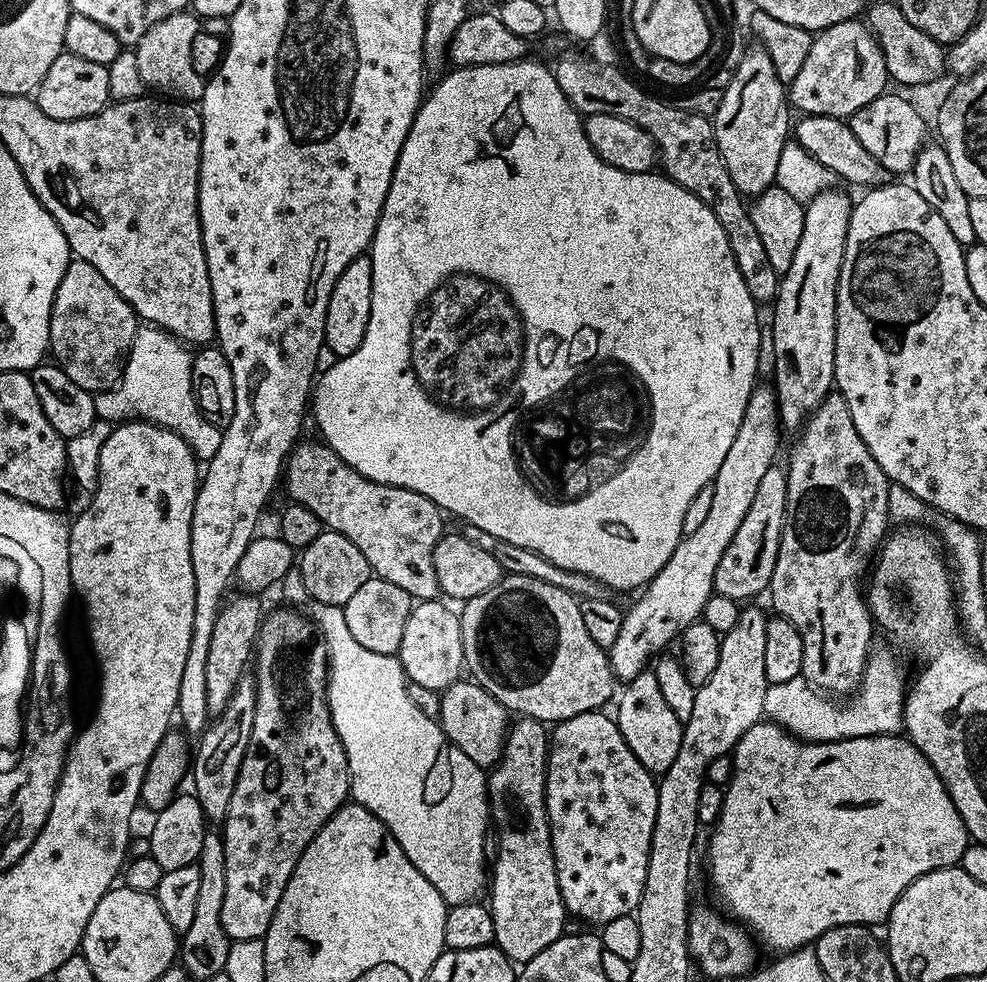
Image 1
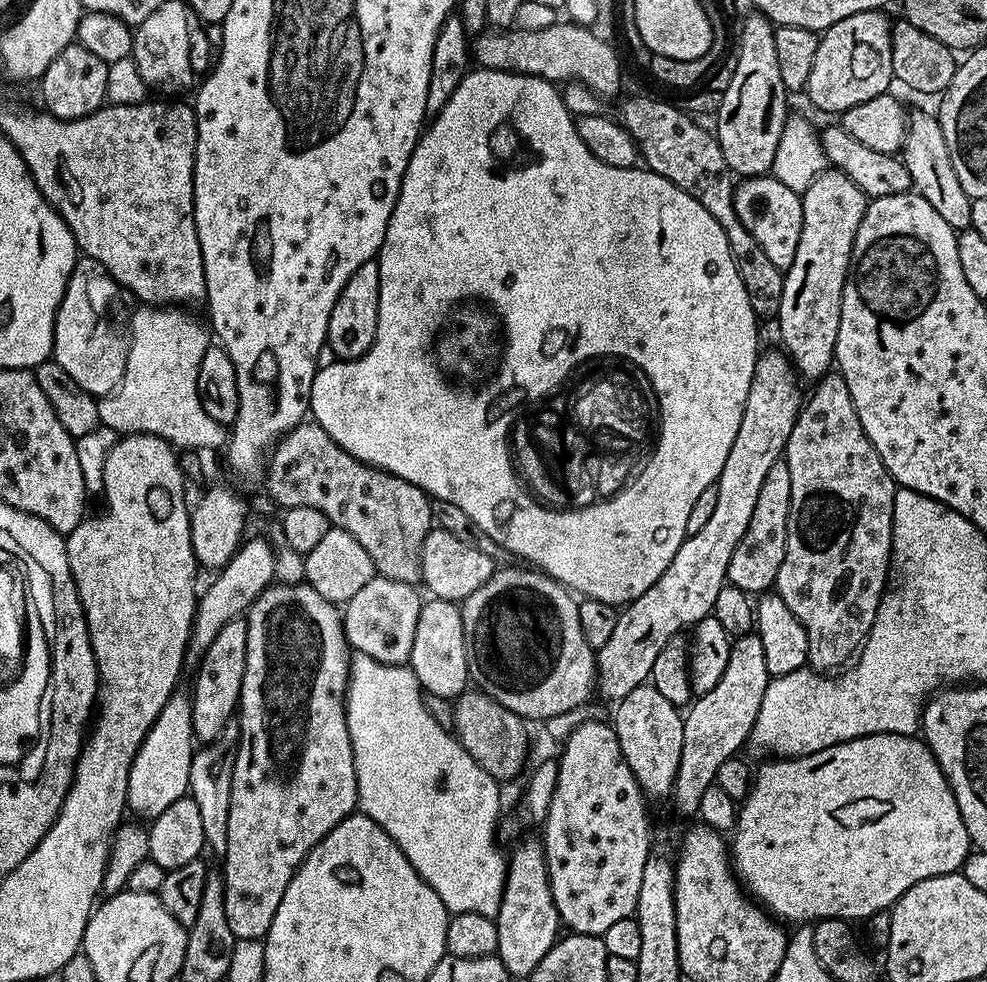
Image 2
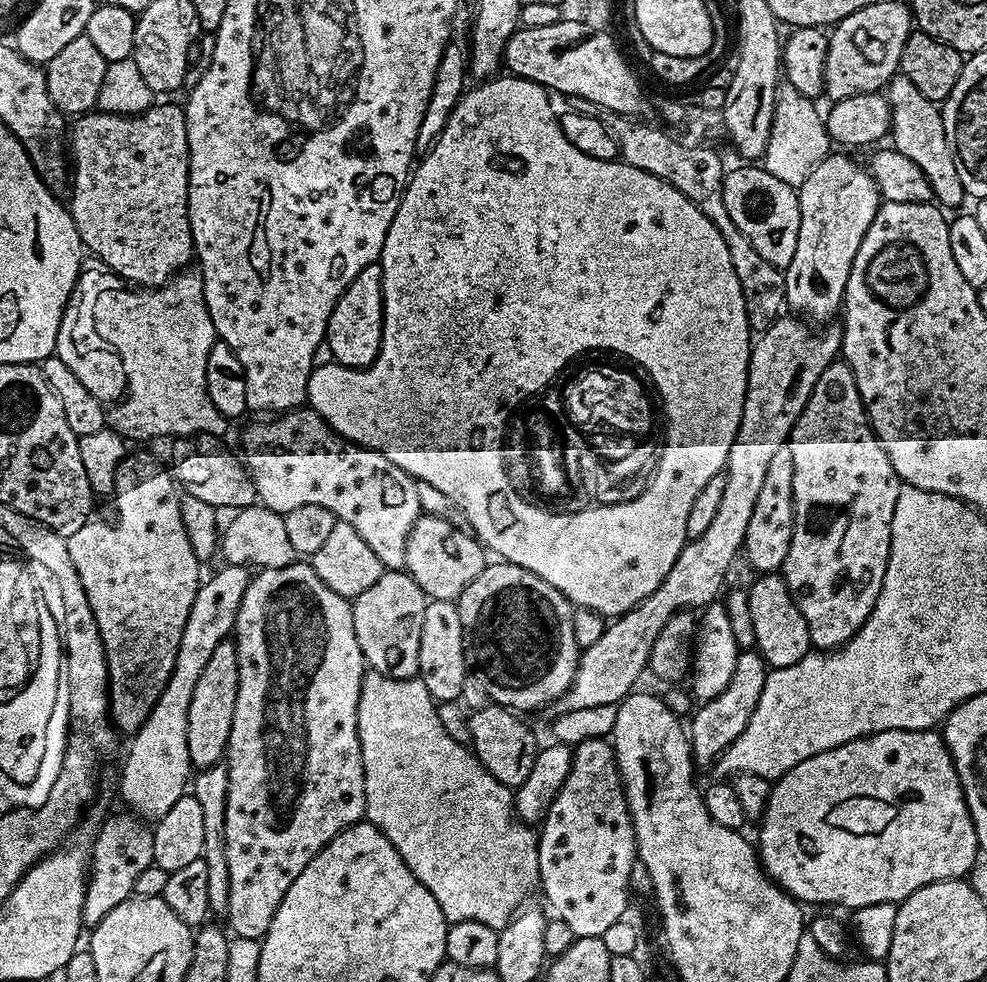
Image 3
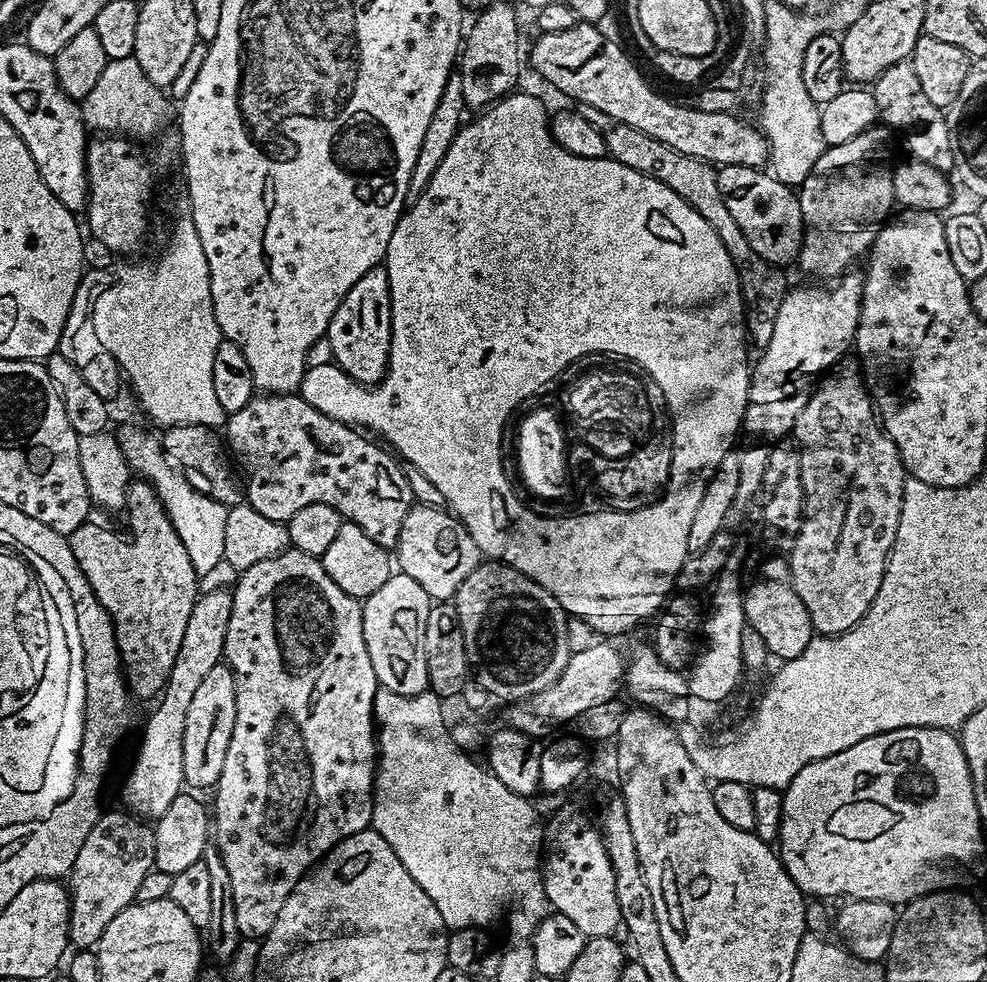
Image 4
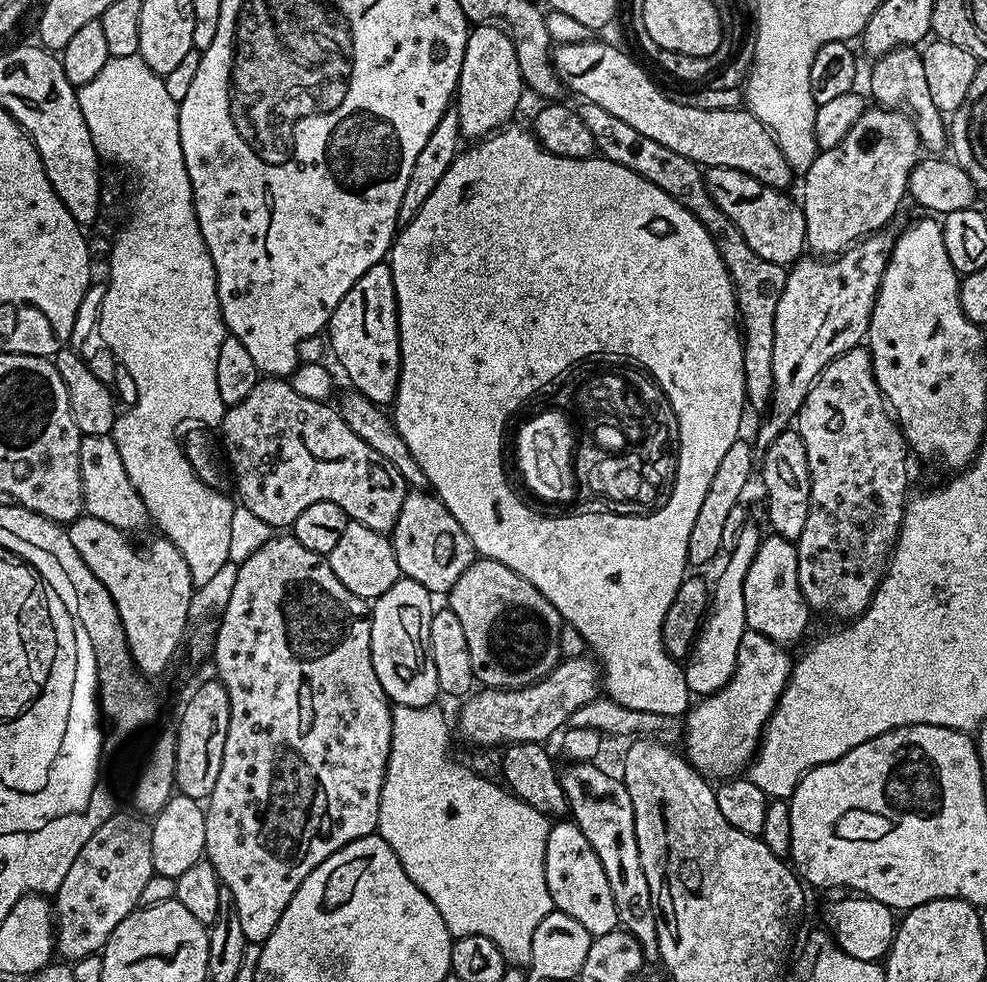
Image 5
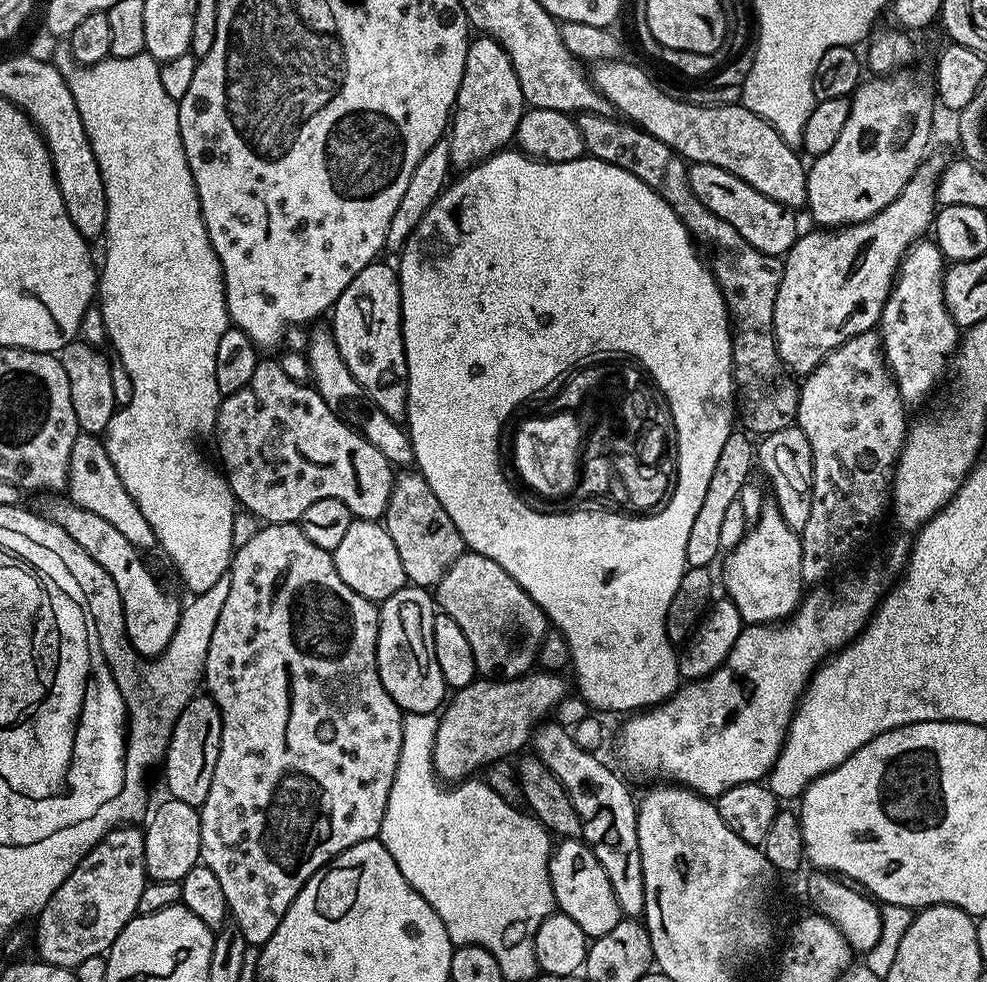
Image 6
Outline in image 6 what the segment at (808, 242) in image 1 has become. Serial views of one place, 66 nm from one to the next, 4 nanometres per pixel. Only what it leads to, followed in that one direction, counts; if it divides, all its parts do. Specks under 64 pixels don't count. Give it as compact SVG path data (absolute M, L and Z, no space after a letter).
M901 70L888 75L880 74L875 78L868 78L872 80L865 79L860 87L852 93L850 97L850 114L846 118L846 126L842 126L842 134L838 134L838 138L834 141L834 146L830 146L830 150L826 150L826 154L815 157L808 168L808 203L806 208L807 211L812 211L813 218L820 223L817 225L834 229L849 224L860 224L863 220L874 218L874 214L878 214L886 206L890 206L890 202L894 202L894 198L898 198L898 194L902 194L906 182L910 182L910 178L915 174L917 166L925 159L926 153L929 151L929 149L927 150L928 139L932 136L934 92L929 85L927 88L922 81L915 80L910 73L911 71Z

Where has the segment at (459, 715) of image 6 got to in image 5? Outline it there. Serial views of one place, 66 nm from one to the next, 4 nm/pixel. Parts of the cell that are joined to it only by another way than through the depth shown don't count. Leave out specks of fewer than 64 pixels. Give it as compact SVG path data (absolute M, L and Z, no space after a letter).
M564 658L547 676L521 688L486 688L473 691L460 708L460 732L472 744L492 750L495 744L544 744L569 723L579 707L598 696L598 668L588 658Z

